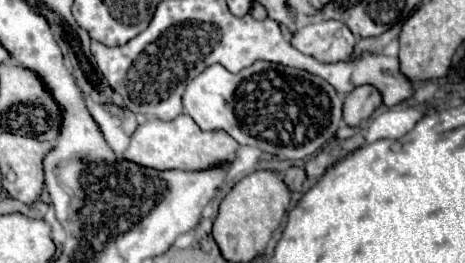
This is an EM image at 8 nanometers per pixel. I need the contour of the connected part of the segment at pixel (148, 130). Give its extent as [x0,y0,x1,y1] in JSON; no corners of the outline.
[122,114,240,170]

